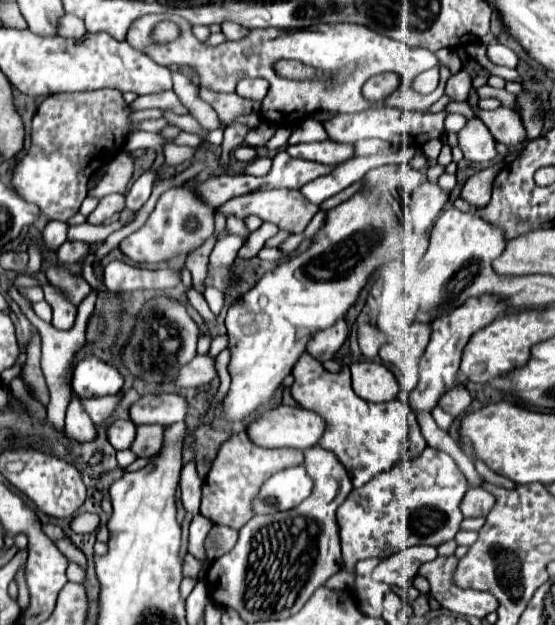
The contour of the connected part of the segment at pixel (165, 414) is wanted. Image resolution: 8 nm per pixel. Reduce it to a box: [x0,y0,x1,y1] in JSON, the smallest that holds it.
[129,393,187,425]

